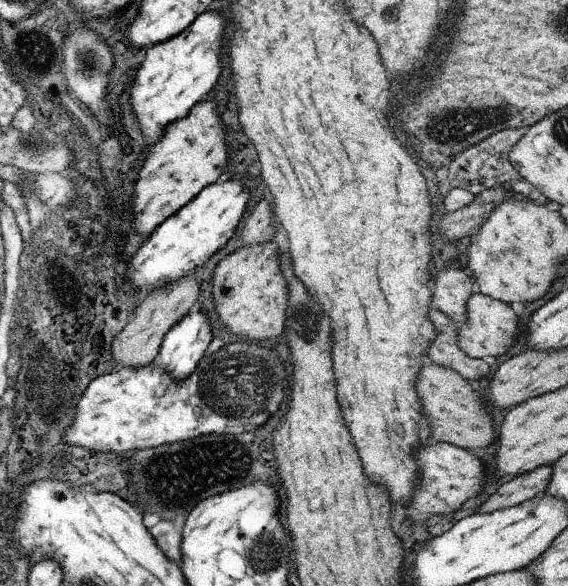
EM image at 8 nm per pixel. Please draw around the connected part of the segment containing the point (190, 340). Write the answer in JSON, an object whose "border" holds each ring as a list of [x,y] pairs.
{"border":[[[191,310],[165,334],[154,362],[178,381],[187,378],[204,357],[213,336],[209,318],[201,310]]]}

